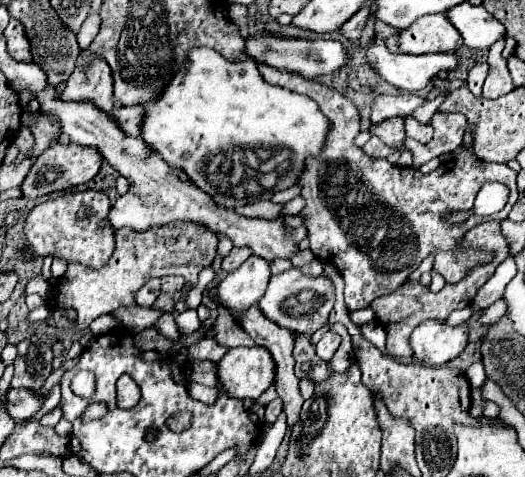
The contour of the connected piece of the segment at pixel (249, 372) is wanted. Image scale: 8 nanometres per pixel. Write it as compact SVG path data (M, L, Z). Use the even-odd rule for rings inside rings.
M261 346L231 348L217 364L221 388L233 398L257 400L271 384L275 384L275 366L271 366L269 350Z

